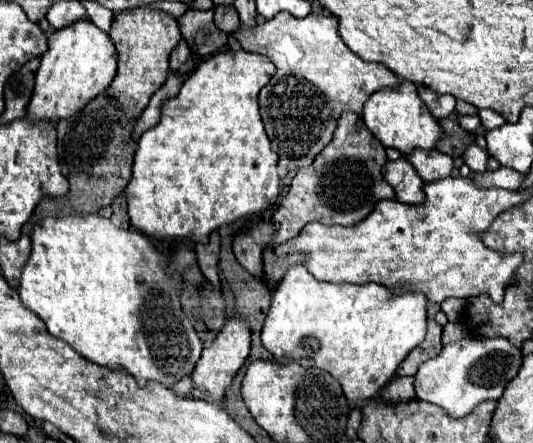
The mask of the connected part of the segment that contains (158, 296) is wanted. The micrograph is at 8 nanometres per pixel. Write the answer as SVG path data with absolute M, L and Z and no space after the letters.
M90 213L34 223L30 241L32 253L22 269L18 295L24 307L34 311L54 337L66 341L74 351L98 365L128 371L136 377L138 385L160 381L172 387L194 371L202 353L202 341L182 311L178 297L182 281L178 275L168 273L168 257L144 233L120 229L110 219Z

